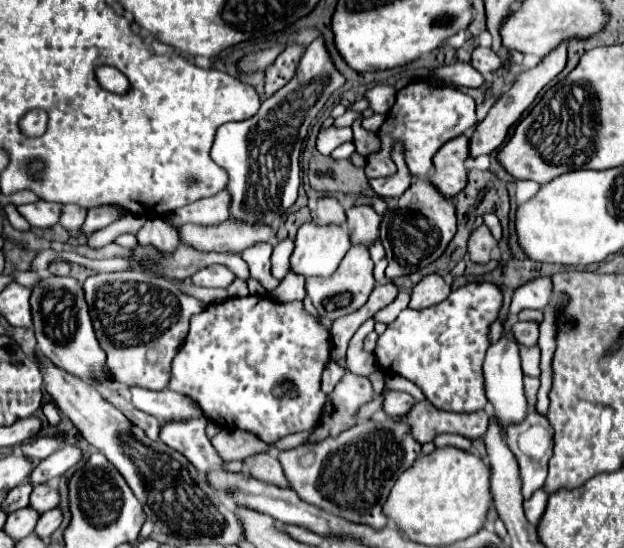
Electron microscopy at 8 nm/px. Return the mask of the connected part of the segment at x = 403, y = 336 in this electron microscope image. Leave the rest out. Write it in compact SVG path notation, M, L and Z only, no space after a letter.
M486 281L468 283L452 291L442 303L426 307L422 311L414 311L408 307L388 325L384 335L380 335L376 351L374 351L378 365L386 373L398 373L398 375L408 377L412 383L416 383L424 391L424 397L438 409L456 411L456 413L484 409L488 399L484 395L482 363L490 347L488 325L498 317L500 307L502 307L500 287L494 283L486 283Z

